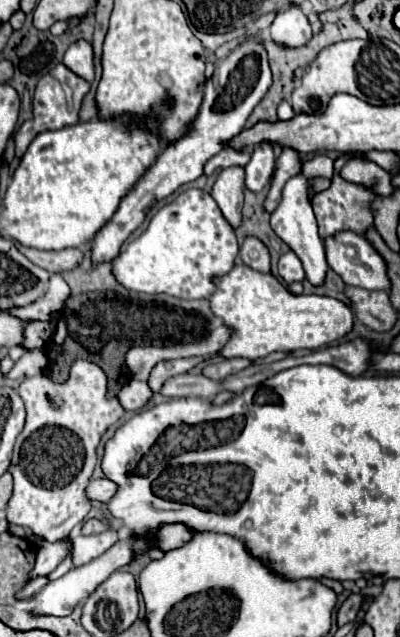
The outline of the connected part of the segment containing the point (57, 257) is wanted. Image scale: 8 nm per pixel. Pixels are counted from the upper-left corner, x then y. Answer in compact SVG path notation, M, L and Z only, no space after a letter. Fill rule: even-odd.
M17 243L17 249L35 265L39 265L41 269L49 271L49 273L65 273L73 267L77 267L83 259L83 253L77 249L61 249L61 251L37 251L37 249L29 249Z

